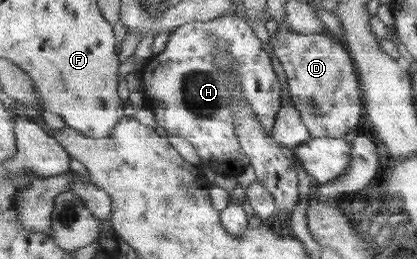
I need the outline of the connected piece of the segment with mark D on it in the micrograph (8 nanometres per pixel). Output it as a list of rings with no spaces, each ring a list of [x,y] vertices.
[[[280,27],[270,36],[269,44],[287,75],[290,98],[314,138],[344,138],[352,128],[360,126],[363,90],[355,62],[342,41],[324,33],[302,34]]]

